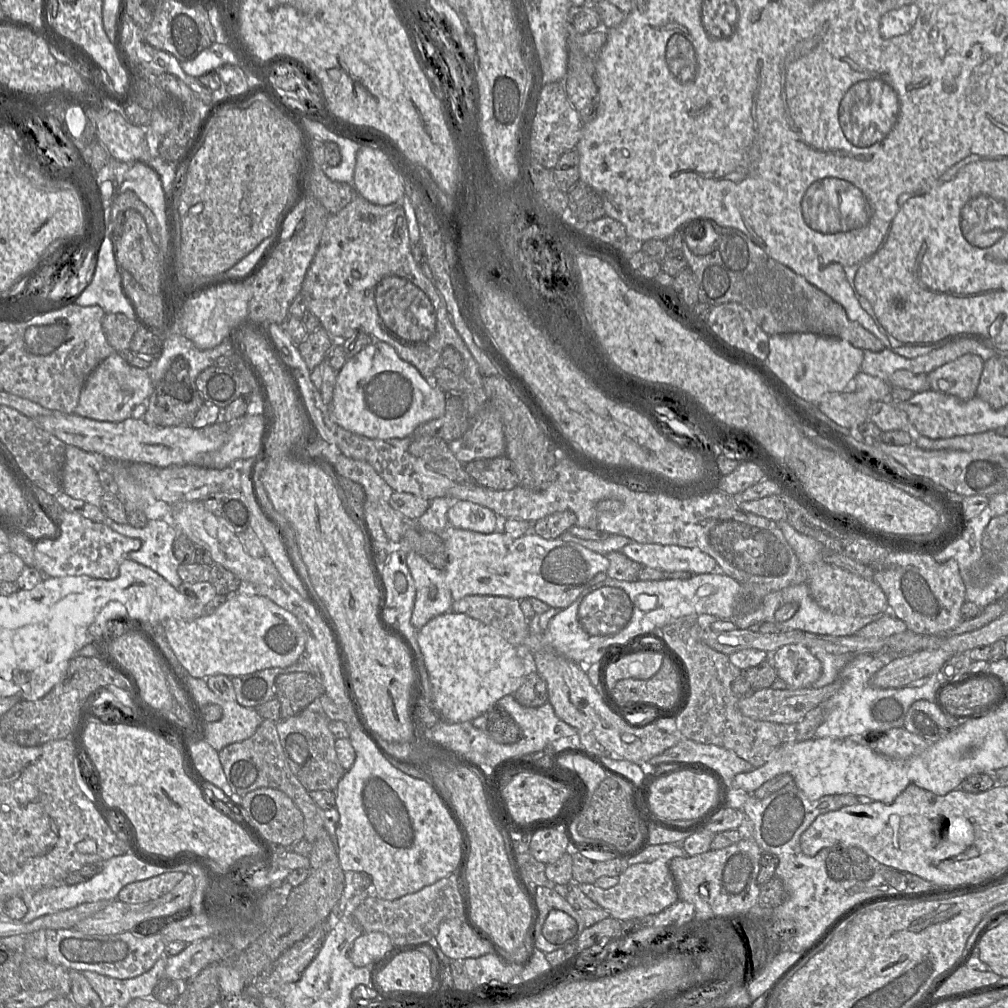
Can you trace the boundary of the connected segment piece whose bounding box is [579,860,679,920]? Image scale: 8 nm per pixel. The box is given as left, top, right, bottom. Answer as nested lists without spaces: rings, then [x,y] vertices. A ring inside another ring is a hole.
[[[659,860],[629,865],[619,875],[617,885],[611,888],[603,889],[591,883],[579,884],[579,887],[585,895],[606,909],[611,917],[618,920],[656,914],[679,900],[677,886],[669,869],[669,862]]]

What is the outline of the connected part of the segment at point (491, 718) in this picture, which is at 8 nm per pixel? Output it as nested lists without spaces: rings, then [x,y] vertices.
[[[496,702],[486,712],[487,732],[498,743],[513,744],[522,737],[522,730],[514,718]]]

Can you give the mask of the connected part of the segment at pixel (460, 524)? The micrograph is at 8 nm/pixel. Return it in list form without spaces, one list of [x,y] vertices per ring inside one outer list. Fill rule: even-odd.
[[[453,501],[447,518],[450,527],[482,534],[495,531],[496,514],[489,508],[470,501]]]

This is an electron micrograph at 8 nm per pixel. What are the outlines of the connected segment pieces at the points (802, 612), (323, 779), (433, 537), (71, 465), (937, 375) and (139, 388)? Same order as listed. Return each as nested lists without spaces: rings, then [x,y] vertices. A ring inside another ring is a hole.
[[[805,583],[792,584],[782,589],[784,603],[798,603],[798,610],[790,619],[778,623],[778,631],[799,629],[816,634],[849,636],[884,615],[851,617],[832,613],[821,608],[810,594]]]
[[[305,709],[293,717],[276,723],[284,757],[294,776],[309,792],[335,791],[346,773],[336,754],[336,738],[329,729],[330,722],[331,720],[324,714]]]
[[[405,518],[405,533],[400,542],[401,550],[414,551],[433,567],[445,570],[448,556],[442,535],[426,530],[417,520]]]
[[[67,445],[62,470],[62,491],[74,499],[94,506],[100,505],[104,491],[101,487],[99,469],[94,464],[94,455],[78,447]]]
[[[964,354],[927,374],[929,390],[954,396],[963,401],[970,400],[976,395],[983,366],[984,361],[978,355]]]
[[[114,353],[87,377],[74,413],[96,421],[121,422],[131,417],[134,407],[148,401],[153,391],[154,384],[147,370],[129,365],[122,354]]]

